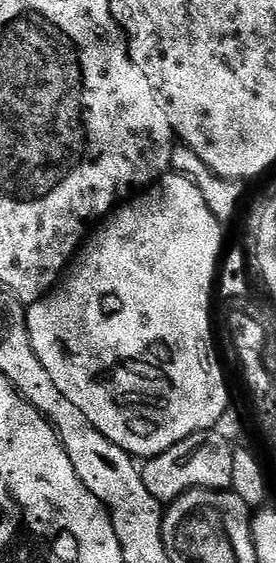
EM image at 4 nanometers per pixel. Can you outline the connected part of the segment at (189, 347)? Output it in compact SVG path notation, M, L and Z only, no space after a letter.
M180 174L161 175L160 179L147 190L121 203L99 225L99 228L100 232L93 231L85 239L66 275L56 287L27 309L26 325L32 349L36 351L36 356L42 362L46 374L50 374L54 386L58 386L62 395L70 402L74 402L74 406L78 406L78 410L99 432L106 434L106 438L110 438L114 446L122 446L122 450L129 452L133 458L141 458L140 456L151 458L170 450L170 446L182 442L187 436L215 429L219 425L216 423L223 418L224 411L228 412L230 408L230 405L228 406L230 395L224 391L224 384L221 384L216 364L213 364L209 351L208 341L208 286L212 277L212 265L216 258L220 232L217 232L216 221L208 215L208 209L200 199L199 192L196 192L188 181L183 180Z

